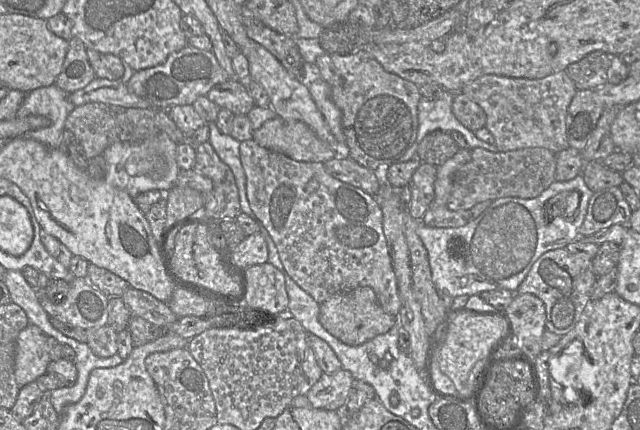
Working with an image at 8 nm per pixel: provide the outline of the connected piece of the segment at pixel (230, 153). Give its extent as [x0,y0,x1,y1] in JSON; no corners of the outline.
[206,122,255,217]

